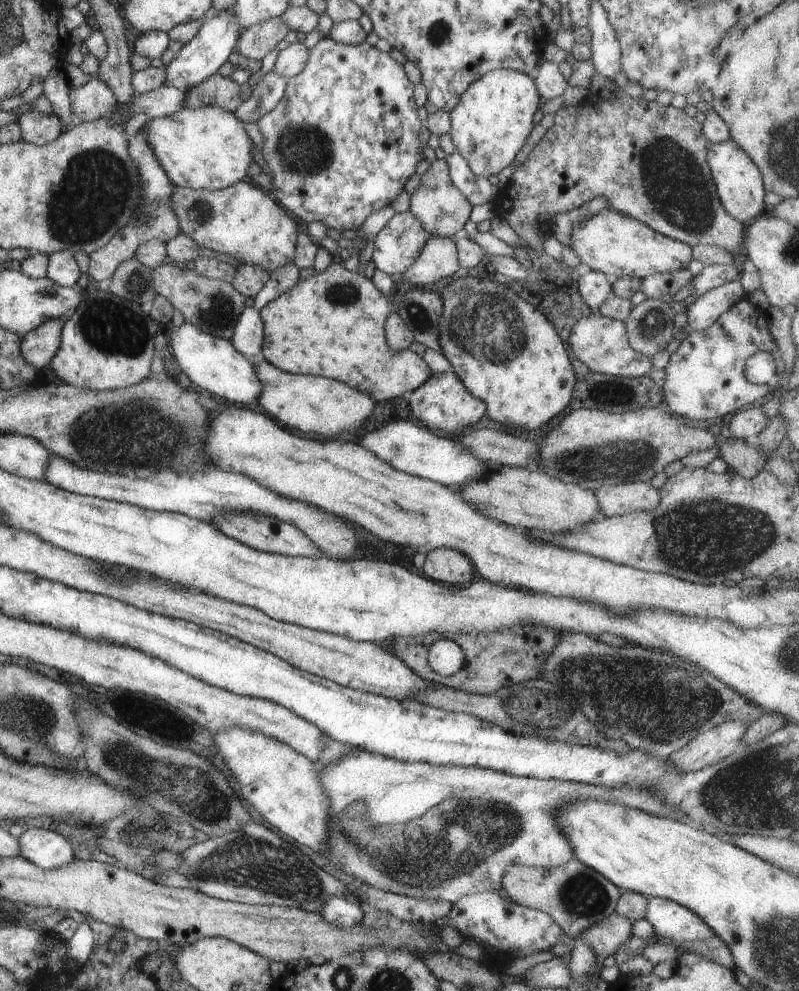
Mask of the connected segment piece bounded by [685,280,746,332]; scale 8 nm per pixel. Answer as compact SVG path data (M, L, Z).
M730 281L722 286L709 290L698 297L696 301L686 309L690 332L706 330L720 318L734 304L746 296L742 283Z

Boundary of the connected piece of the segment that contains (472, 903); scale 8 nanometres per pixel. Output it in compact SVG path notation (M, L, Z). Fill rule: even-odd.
M498 891L472 893L460 897L455 904L451 906L450 912L446 917L448 917L447 925L458 930L465 939L475 940L482 947L486 948L488 954L485 955L485 959L481 961L478 960L478 962L482 962L484 966L499 975L503 973L503 968L511 960L524 959L540 951L549 951L552 946L558 944L560 941L566 943L572 942L572 939L567 937L562 927L558 926L558 923L554 922L551 916L536 909L523 907Z

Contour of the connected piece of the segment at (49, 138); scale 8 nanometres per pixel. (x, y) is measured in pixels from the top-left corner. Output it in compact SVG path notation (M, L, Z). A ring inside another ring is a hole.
M30 109L28 112L21 114L17 123L20 125L24 142L36 146L47 145L65 132L64 124L58 115L44 114L34 109Z

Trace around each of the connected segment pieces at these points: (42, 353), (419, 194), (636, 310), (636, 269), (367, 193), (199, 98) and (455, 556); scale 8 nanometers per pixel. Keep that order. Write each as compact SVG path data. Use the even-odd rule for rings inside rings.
M51 318L22 336L23 357L37 369L44 369L60 348L66 318Z
M436 159L426 174L421 176L421 184L411 195L410 211L423 222L424 228L438 237L457 237L469 221L471 202L465 194L452 182L448 163Z
M647 298L634 305L624 321L630 346L652 357L672 341L676 311L661 299Z
M608 207L581 223L573 223L570 248L581 260L583 269L598 271L616 278L645 279L656 273L671 273L688 267L693 247L652 230L648 225Z
M328 36L320 40L312 49L309 50L309 59L304 67L297 75L287 79L287 85L282 100L270 111L264 114L256 123L261 130L263 136L263 145L260 150L267 162L268 168L272 170L271 181L274 185L272 194L286 210L290 210L292 214L296 214L298 218L310 224L313 221L323 222L327 228L334 228L342 233L344 230L358 231L361 224L376 210L391 206L394 199L402 194L404 185L408 179L415 173L418 162L424 158L423 143L420 141L420 130L424 123L418 119L418 105L414 101L414 83L412 83L406 73L404 67L394 58L390 57L390 53L380 51L376 45L364 42L359 45L345 45L334 42Z
M214 73L188 90L185 106L199 109L212 105L234 112L244 101L242 96L241 86L231 77Z
M440 547L427 553L424 574L433 581L464 586L476 577L473 562L459 550Z

